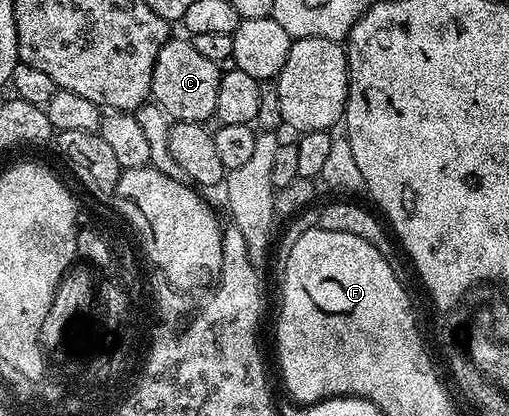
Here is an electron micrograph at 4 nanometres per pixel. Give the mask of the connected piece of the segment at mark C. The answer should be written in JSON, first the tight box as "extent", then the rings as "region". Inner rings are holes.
{"extent":[152,37,223,123],"region":[[[170,37],[155,56],[152,101],[164,108],[173,122],[208,123],[215,115],[215,100],[219,97],[219,80],[223,70],[218,63],[206,60],[193,47],[188,37]]]}

